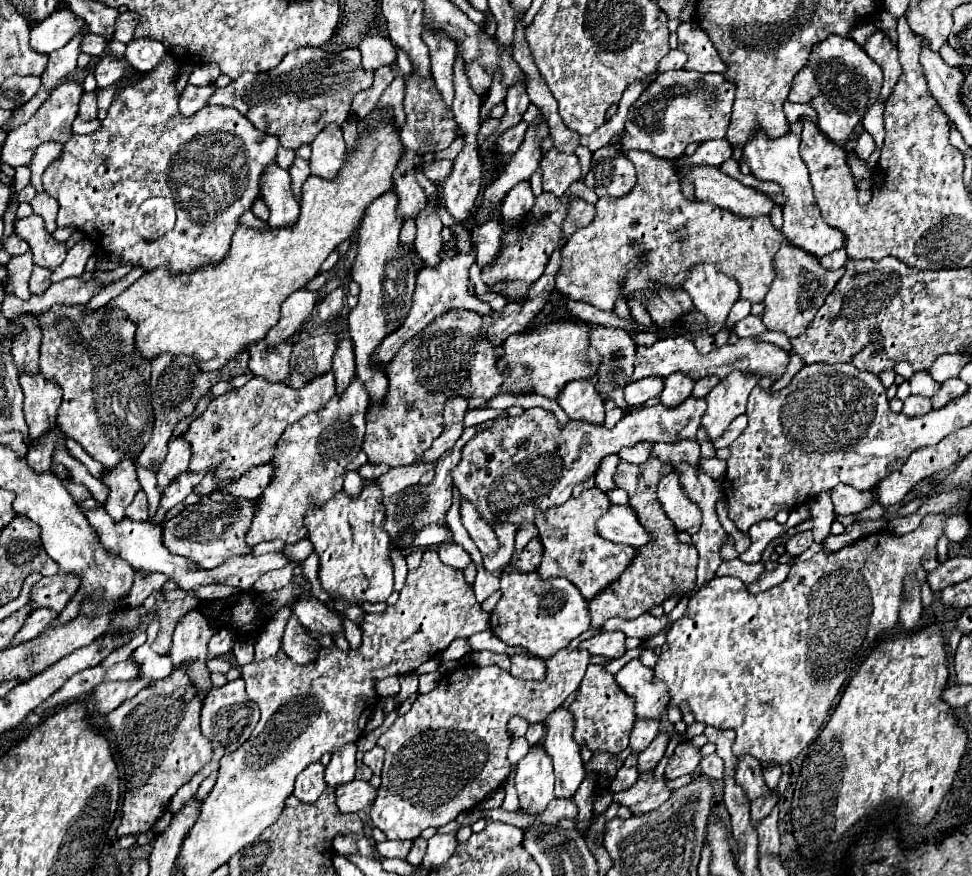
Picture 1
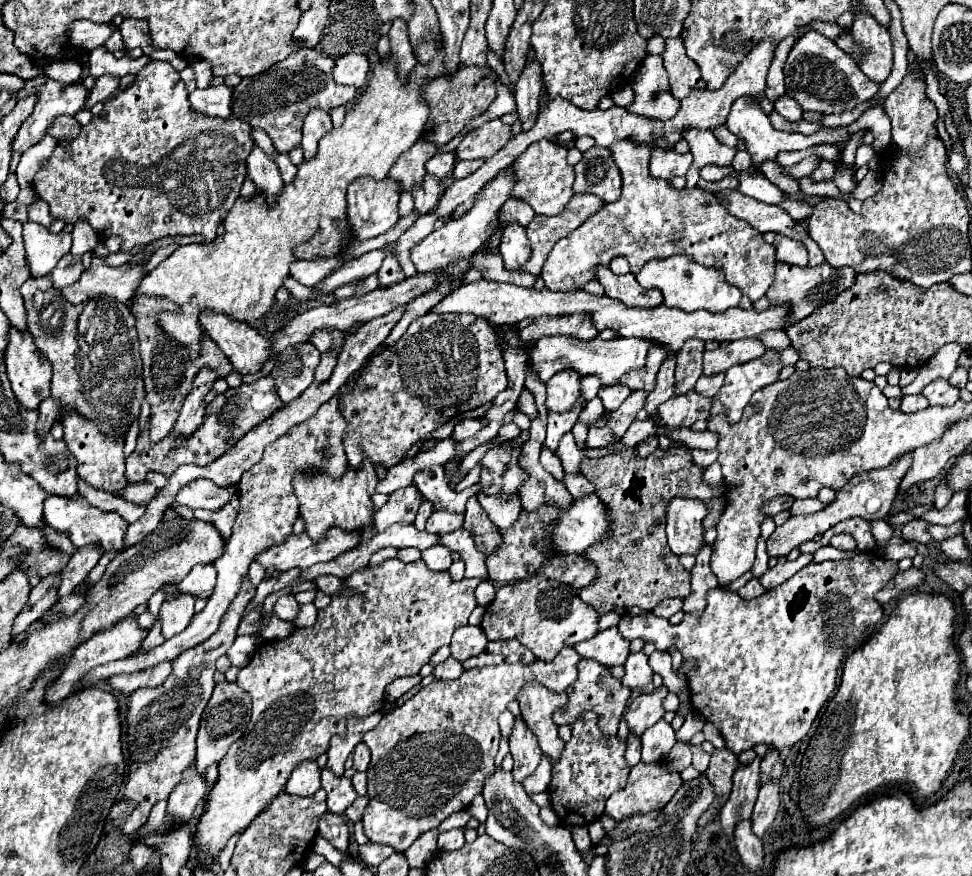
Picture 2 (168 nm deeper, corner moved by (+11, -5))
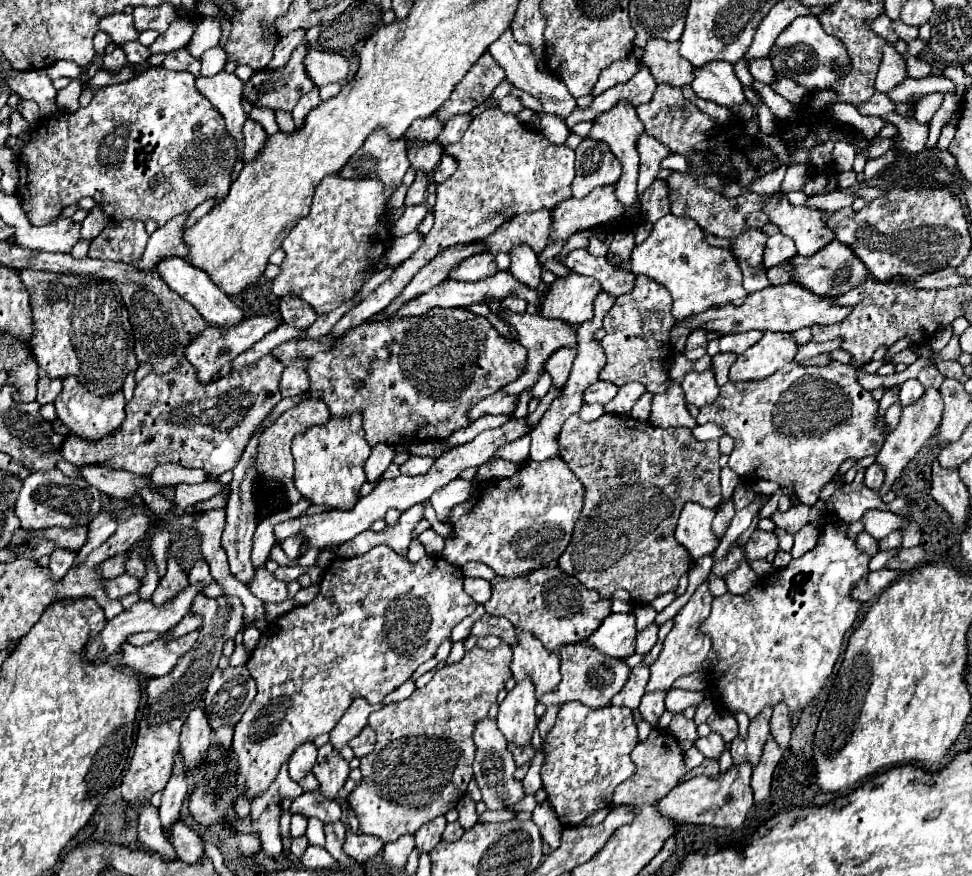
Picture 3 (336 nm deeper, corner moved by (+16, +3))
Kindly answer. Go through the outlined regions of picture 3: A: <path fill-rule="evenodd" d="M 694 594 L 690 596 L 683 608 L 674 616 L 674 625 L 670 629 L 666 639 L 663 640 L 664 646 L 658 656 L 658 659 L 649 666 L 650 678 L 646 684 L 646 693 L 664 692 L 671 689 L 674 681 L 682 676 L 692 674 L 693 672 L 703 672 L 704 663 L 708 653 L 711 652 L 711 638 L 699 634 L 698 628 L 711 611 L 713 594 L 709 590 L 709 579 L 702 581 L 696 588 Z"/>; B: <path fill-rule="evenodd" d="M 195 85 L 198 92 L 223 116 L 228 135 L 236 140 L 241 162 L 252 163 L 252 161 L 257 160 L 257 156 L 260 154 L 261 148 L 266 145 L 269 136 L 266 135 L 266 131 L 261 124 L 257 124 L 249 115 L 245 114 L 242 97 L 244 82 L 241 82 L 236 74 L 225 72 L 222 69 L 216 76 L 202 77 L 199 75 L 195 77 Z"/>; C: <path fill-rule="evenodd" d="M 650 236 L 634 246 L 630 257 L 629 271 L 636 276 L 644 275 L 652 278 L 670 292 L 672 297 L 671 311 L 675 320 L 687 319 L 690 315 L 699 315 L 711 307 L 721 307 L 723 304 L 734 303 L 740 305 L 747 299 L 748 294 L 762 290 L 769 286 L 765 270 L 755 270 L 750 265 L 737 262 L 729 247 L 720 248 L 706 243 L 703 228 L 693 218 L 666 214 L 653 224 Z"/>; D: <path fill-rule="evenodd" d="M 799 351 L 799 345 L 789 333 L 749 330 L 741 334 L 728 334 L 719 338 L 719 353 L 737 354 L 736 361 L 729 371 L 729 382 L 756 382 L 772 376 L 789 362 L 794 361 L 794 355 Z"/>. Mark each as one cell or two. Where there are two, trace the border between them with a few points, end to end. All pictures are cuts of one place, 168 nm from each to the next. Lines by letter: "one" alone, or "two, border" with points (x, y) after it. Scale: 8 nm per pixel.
A: one
B: two, border (249, 117), (241, 128), (241, 157)
C: two, border (740, 264), (742, 287), (747, 294)
D: two, border (763, 333), (745, 351), (737, 355)

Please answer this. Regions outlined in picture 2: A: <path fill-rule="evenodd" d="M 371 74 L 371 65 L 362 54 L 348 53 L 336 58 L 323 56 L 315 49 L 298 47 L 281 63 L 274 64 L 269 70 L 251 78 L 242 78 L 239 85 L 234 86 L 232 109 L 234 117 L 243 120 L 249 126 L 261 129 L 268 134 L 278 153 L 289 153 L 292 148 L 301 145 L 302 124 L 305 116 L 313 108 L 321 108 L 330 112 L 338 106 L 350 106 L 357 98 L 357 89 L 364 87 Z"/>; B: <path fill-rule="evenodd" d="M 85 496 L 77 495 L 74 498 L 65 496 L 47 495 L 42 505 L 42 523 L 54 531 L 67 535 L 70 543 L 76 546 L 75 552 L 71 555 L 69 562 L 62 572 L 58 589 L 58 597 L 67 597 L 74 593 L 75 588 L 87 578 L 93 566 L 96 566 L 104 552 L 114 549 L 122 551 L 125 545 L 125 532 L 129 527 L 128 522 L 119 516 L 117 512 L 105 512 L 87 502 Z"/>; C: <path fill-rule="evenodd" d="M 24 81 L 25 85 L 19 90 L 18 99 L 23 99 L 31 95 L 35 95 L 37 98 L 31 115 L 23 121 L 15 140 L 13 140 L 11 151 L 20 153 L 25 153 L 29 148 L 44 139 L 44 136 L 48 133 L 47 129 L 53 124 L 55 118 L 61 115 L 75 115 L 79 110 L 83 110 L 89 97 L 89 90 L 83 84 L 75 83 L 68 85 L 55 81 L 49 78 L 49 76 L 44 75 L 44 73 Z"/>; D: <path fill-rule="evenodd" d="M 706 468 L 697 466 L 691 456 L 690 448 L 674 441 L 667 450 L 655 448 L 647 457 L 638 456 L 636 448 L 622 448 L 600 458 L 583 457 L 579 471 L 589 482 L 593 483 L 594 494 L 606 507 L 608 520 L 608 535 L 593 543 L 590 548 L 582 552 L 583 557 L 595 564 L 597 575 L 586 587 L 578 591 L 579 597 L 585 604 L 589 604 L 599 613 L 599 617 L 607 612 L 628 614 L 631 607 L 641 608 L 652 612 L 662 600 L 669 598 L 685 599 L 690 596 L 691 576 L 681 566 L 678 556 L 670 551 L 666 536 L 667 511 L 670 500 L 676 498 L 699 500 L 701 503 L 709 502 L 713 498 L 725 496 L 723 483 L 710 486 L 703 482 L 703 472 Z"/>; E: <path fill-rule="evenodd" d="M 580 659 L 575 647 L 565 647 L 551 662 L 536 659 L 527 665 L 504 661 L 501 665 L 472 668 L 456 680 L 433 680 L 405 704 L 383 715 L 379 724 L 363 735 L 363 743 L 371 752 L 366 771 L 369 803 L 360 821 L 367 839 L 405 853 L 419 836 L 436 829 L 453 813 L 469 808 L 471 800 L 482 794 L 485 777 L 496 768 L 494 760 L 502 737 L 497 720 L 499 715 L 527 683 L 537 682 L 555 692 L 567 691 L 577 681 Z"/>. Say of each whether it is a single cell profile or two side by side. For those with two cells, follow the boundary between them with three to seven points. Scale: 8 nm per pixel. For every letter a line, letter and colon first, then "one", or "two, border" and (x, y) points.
A: two, border (334, 61), (332, 79), (339, 84), (353, 86), (356, 89)
B: two, border (76, 548), (94, 542), (103, 552)
C: one
D: one
E: one

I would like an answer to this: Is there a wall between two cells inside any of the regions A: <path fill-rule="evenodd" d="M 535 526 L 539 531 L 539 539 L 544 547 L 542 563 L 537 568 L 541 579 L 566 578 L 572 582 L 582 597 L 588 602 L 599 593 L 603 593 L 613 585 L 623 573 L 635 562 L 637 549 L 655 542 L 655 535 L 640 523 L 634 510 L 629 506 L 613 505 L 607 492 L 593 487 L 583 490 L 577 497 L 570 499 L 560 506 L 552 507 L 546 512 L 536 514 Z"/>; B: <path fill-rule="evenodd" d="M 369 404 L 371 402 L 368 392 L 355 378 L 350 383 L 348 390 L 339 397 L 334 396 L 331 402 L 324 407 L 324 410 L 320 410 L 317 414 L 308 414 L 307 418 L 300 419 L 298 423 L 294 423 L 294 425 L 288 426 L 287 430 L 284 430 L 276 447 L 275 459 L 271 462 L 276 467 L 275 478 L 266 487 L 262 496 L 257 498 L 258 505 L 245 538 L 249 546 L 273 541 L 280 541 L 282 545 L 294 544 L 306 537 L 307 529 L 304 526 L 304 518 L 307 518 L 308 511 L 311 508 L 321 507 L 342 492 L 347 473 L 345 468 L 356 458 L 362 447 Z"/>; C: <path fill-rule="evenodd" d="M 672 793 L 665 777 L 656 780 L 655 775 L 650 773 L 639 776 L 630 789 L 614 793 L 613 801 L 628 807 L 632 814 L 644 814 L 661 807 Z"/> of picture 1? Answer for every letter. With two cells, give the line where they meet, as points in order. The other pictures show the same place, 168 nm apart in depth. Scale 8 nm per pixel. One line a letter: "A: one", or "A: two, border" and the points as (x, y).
A: two, border (613, 505), (596, 522), (596, 530), (604, 538), (620, 544), (629, 544), (636, 550)
B: one
C: one

